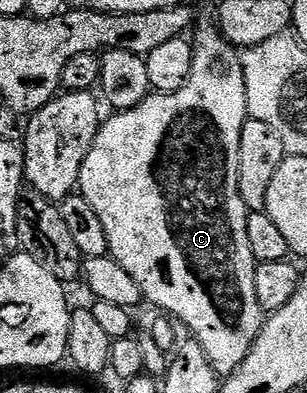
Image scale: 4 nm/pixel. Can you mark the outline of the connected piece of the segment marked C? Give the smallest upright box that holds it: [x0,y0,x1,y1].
[78,19,264,377]

